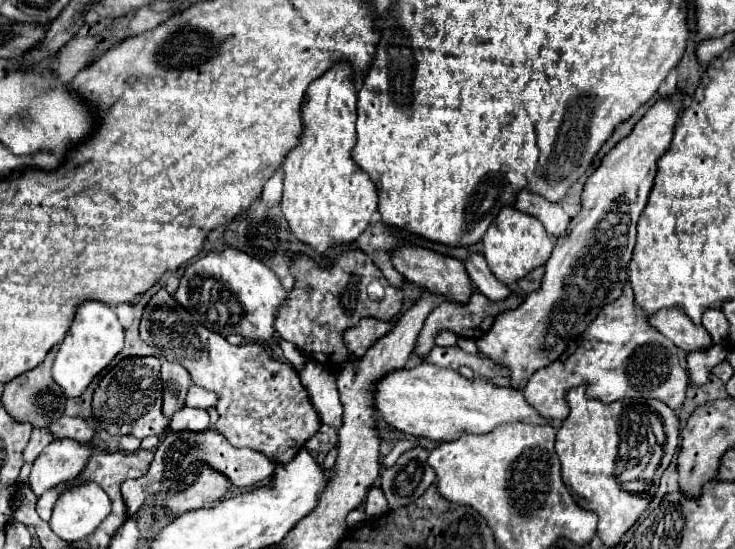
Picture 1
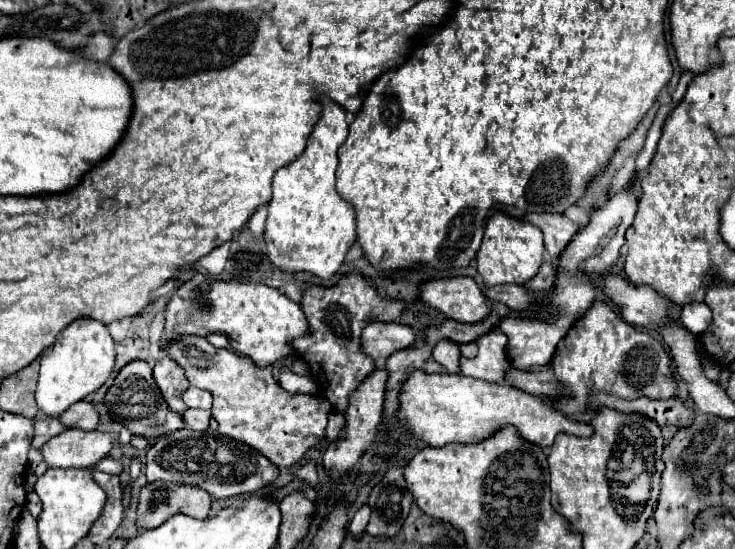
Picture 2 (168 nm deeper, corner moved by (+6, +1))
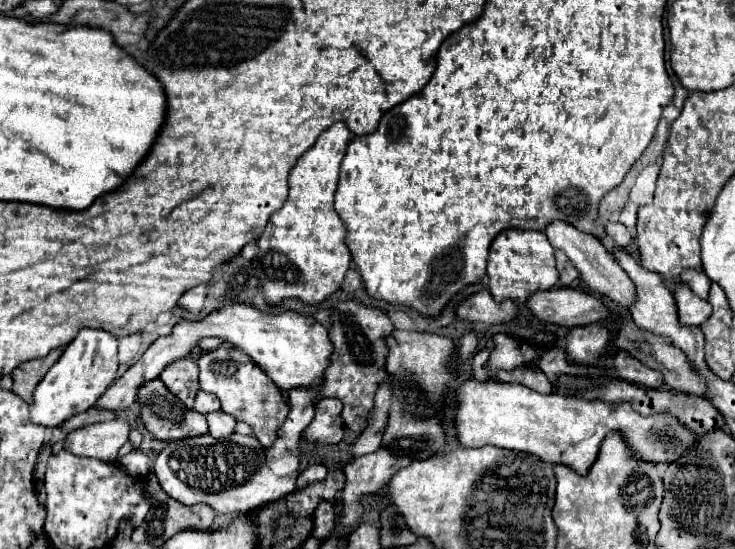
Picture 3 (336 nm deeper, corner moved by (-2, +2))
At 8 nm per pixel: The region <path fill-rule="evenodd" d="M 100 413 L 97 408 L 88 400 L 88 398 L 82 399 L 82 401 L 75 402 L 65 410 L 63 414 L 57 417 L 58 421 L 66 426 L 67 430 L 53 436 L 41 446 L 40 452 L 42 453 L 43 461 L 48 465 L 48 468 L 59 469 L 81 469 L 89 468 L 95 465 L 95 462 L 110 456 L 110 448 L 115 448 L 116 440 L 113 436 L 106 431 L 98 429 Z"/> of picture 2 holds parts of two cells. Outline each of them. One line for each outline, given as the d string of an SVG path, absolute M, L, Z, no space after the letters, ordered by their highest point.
M88 398L82 399L82 401L75 402L65 410L63 414L57 417L58 421L63 423L67 429L77 428L90 432L91 430L97 430L99 425L100 413L97 408L88 400Z
M77 428L64 430L64 432L53 436L41 446L40 452L42 453L43 461L48 465L48 468L59 469L81 469L89 468L95 465L95 462L110 456L110 448L115 448L116 440L110 433L102 430L91 430L86 432Z

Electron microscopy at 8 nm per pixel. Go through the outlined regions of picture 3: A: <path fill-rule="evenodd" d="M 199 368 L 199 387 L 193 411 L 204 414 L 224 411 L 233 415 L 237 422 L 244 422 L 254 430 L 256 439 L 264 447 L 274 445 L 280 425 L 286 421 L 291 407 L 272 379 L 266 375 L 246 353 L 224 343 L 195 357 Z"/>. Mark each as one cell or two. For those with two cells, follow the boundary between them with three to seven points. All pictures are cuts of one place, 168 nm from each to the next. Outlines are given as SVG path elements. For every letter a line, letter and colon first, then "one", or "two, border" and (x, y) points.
A: two, border (201, 391), (204, 390), (212, 393), (218, 399), (221, 409)

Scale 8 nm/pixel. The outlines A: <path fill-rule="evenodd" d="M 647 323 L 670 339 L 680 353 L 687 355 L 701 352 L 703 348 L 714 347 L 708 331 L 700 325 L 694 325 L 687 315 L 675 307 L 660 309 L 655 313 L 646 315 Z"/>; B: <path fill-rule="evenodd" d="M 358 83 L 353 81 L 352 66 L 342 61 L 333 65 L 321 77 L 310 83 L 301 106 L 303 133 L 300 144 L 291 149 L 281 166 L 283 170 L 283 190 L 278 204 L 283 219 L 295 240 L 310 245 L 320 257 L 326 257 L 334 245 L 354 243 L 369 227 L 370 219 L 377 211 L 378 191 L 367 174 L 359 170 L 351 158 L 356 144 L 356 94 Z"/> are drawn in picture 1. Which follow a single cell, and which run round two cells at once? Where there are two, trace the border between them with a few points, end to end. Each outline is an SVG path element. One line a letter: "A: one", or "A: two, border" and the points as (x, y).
A: one
B: one

